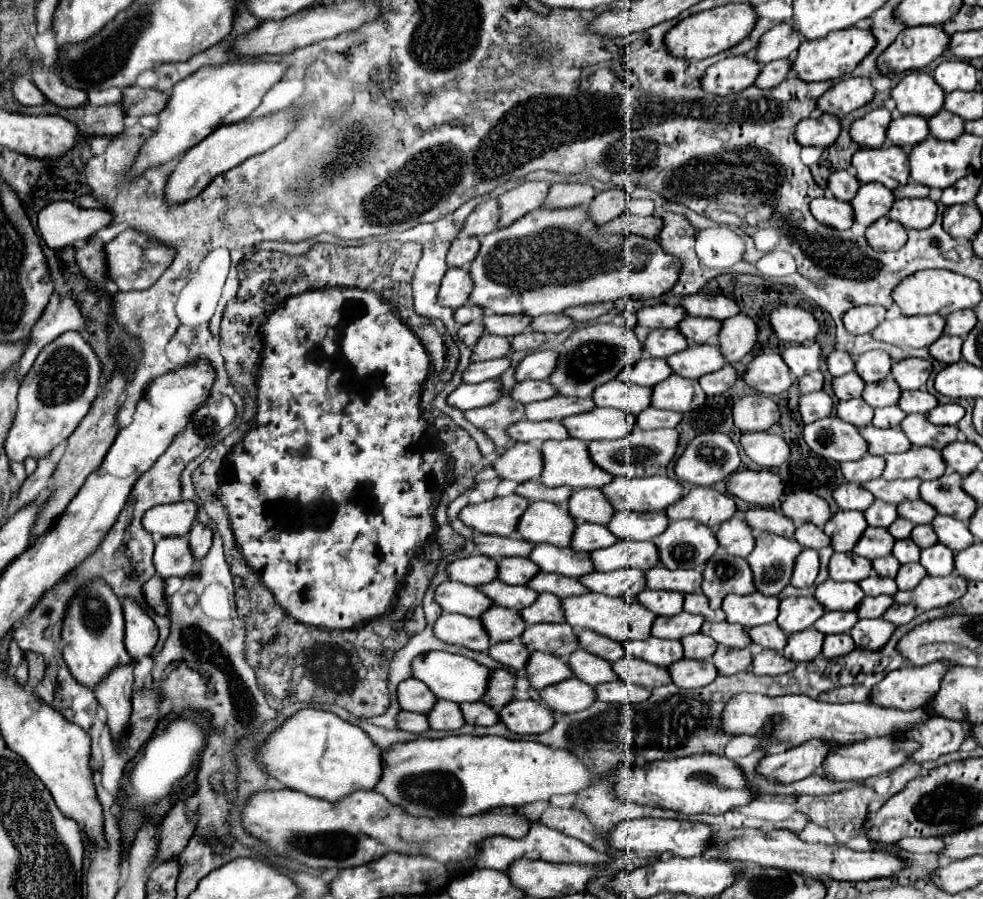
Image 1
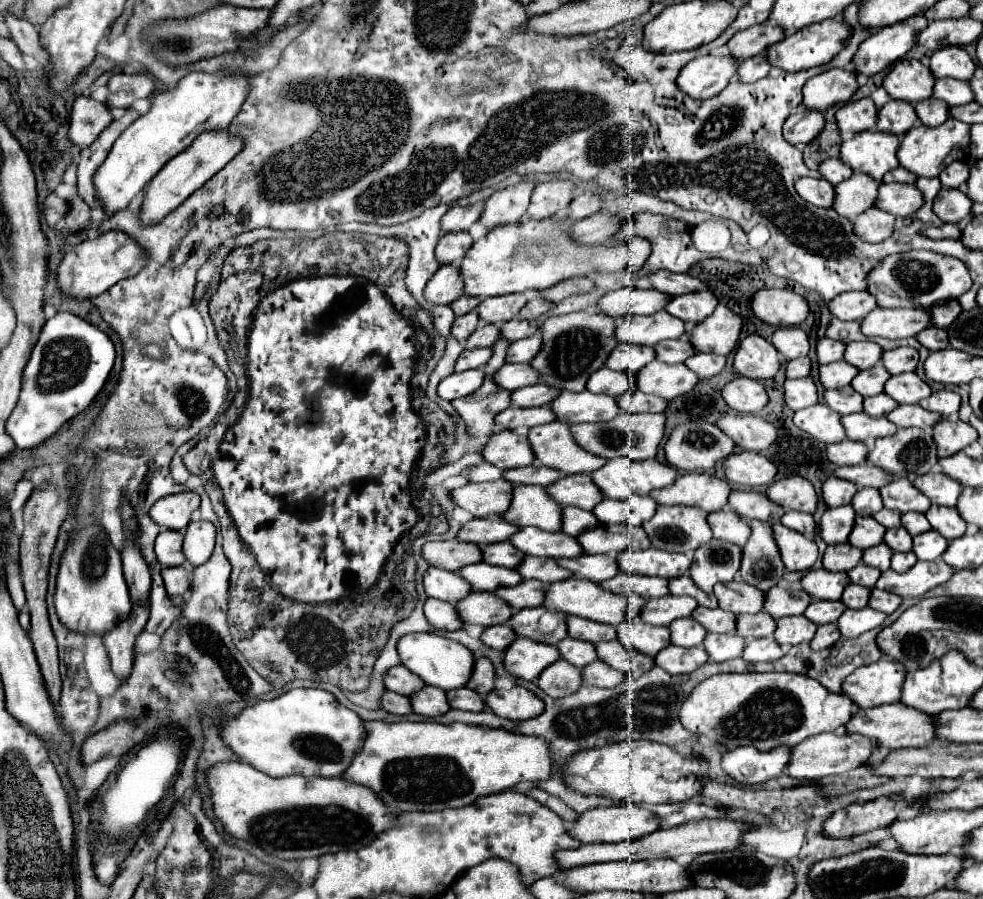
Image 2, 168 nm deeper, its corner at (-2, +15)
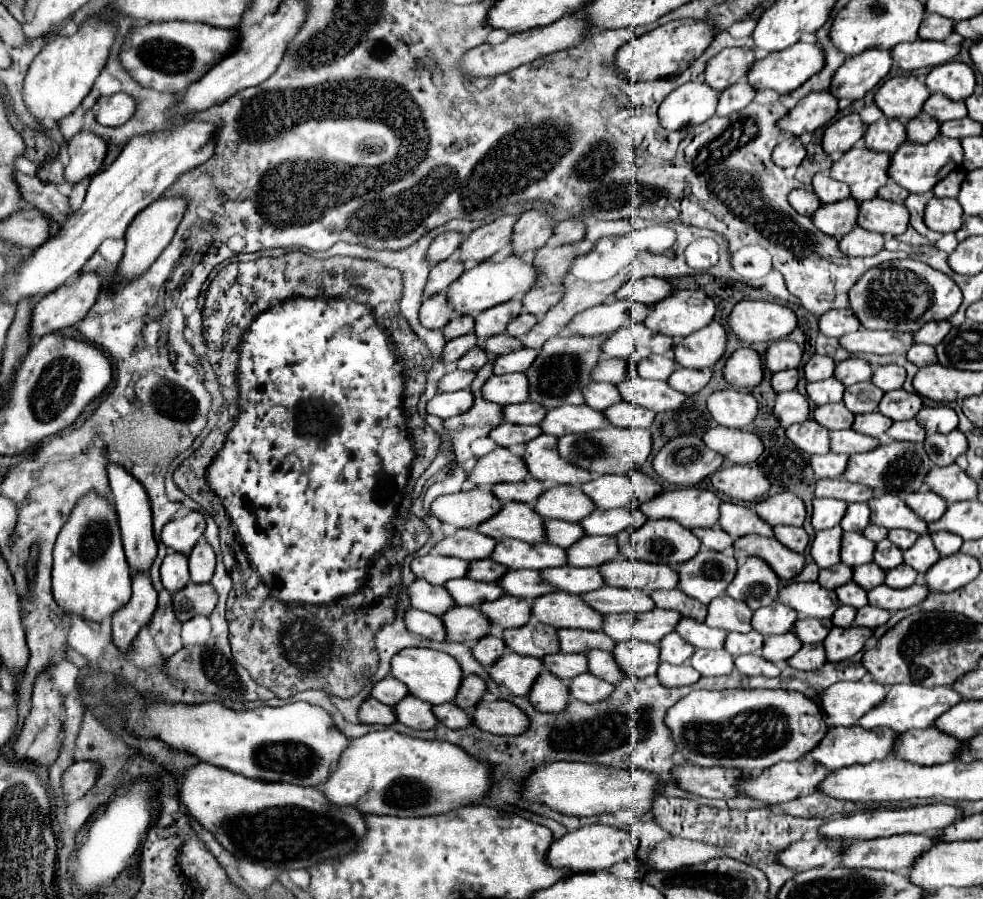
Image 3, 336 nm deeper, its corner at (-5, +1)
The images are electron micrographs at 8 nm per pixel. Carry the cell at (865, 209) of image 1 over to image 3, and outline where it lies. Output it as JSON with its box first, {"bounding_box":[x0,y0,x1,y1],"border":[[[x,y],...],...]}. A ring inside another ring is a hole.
{"bounding_box":[812,197,858,239],"border":[[[848,197],[838,203],[826,203],[818,207],[818,211],[814,211],[812,215],[812,223],[824,235],[840,239],[856,225],[856,215],[858,215],[858,203],[856,199]]]}

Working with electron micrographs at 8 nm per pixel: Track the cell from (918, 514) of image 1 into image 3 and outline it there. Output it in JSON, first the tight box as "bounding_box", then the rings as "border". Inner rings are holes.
{"bounding_box":[868,495,928,535],"border":[[[880,495],[868,501],[870,505],[870,523],[886,527],[886,529],[910,529],[916,531],[918,535],[928,533],[926,521],[918,519],[914,511],[906,507],[902,499],[896,495]]]}

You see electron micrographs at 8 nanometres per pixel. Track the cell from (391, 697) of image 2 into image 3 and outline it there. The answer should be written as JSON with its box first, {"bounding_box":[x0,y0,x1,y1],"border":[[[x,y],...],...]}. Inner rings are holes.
{"bounding_box":[358,697,396,725],"border":[[[368,697],[358,709],[358,721],[368,723],[368,725],[374,725],[374,723],[392,725],[396,723],[396,717],[394,717],[392,707],[378,703],[374,697]]]}

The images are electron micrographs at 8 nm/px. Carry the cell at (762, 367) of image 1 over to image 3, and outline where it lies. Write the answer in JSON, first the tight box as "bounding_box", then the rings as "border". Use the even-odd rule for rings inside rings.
{"bounding_box":[722,347,764,389],"border":[[[742,347],[742,349],[736,349],[726,359],[722,375],[726,383],[738,389],[752,389],[762,381],[762,371],[764,371],[764,365],[760,355],[750,347]]]}

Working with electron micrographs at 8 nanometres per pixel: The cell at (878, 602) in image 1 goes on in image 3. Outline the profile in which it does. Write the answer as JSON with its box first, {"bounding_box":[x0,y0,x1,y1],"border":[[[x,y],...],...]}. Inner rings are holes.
{"bounding_box":[832,605,856,627],"border":[[[840,605],[834,615],[832,615],[832,625],[838,625],[838,627],[850,627],[852,621],[854,621],[854,615],[856,615],[856,609],[854,607],[848,607],[848,605]]]}

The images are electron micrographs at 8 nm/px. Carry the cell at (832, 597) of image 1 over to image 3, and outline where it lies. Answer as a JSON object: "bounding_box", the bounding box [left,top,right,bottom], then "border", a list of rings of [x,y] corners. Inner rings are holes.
{"bounding_box":[778,581,836,619],"border":[[[792,581],[778,591],[778,601],[798,613],[798,617],[816,617],[830,619],[836,611],[834,591],[820,587],[818,583]]]}

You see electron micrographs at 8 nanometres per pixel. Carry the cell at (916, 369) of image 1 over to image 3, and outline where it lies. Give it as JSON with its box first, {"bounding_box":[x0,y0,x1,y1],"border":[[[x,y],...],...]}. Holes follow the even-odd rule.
{"bounding_box":[872,365,906,391],"border":[[[884,365],[884,367],[876,367],[872,373],[872,383],[876,387],[880,387],[882,391],[894,391],[900,389],[902,383],[906,379],[906,371],[898,365]]]}

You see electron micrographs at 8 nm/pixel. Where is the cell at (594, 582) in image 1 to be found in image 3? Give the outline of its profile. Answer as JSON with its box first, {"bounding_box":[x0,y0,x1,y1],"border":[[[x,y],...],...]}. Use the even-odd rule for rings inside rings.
{"bounding_box":[542,567,604,595],"border":[[[556,567],[556,569],[542,569],[542,581],[550,583],[552,587],[574,595],[582,595],[586,591],[600,589],[604,585],[602,575],[598,569],[580,569],[580,567]]]}

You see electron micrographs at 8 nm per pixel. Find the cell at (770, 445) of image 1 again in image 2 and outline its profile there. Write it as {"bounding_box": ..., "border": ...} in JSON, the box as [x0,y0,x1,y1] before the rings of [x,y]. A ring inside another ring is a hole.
{"bounding_box":[717,415,777,451],"border":[[[727,415],[717,425],[747,451],[765,451],[777,441],[777,427],[757,415]]]}

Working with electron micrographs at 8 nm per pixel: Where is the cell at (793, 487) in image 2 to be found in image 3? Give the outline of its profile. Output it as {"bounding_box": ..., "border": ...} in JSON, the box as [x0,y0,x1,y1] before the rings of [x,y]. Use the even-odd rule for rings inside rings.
{"bounding_box":[754,493,806,527],"border":[[[778,493],[768,499],[756,501],[754,509],[770,527],[776,527],[776,525],[802,527],[806,519],[806,507],[802,499],[796,497],[794,493]]]}

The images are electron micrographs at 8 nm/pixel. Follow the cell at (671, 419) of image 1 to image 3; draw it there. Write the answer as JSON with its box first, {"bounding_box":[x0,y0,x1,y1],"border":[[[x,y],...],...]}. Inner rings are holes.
{"bounding_box":[606,401,654,427],"border":[[[620,401],[614,407],[606,409],[606,419],[614,427],[650,427],[654,421],[654,413],[646,411],[644,407],[638,407],[634,403]]]}

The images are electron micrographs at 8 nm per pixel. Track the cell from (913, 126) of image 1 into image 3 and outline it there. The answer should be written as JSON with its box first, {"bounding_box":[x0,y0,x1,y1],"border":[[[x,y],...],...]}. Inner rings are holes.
{"bounding_box":[862,117,906,155],"border":[[[882,117],[866,127],[862,139],[868,149],[884,151],[892,155],[906,141],[906,127],[898,119]]]}

